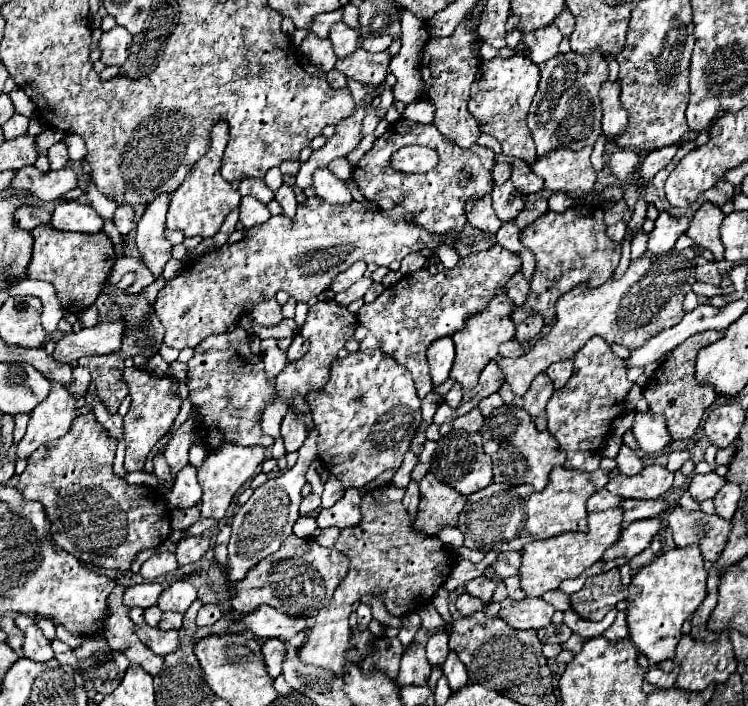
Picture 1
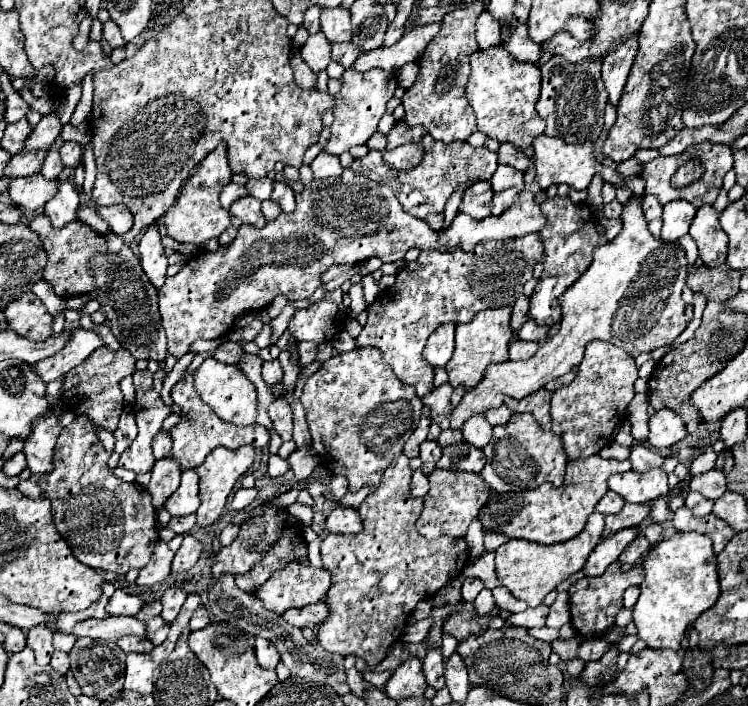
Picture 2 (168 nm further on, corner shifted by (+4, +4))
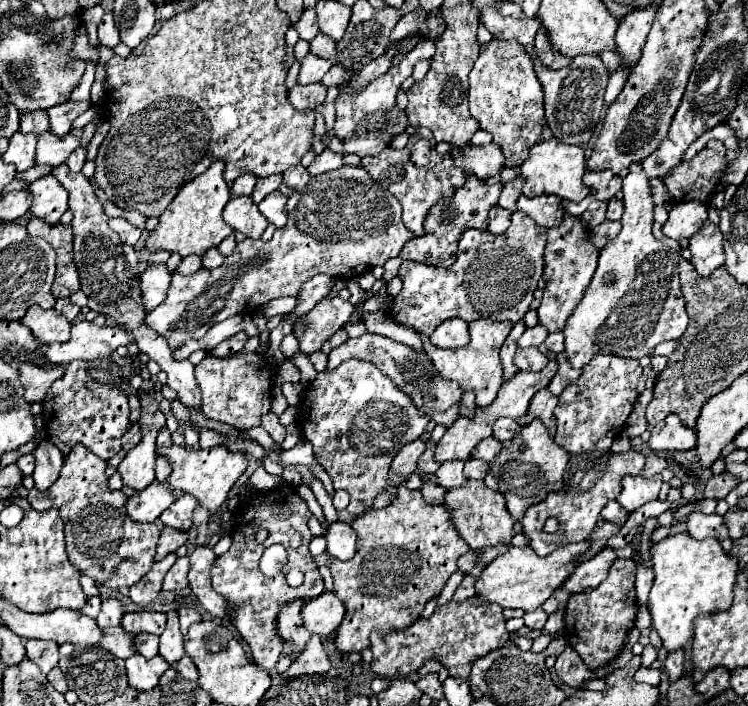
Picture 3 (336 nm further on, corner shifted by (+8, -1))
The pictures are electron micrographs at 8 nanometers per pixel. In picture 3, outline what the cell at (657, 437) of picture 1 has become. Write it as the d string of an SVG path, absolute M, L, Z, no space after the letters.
M671 414L651 430L649 446L655 452L661 450L691 450L697 446L697 432L681 424L679 416Z

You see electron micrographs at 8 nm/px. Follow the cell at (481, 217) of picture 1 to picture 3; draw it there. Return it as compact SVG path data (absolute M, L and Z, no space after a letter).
M467 172L467 182L455 190L455 194L451 196L449 202L445 204L444 200L439 201L427 214L425 218L425 234L421 238L411 238L403 250L401 250L401 258L403 260L415 260L415 262L423 262L423 264L439 264L439 266L451 266L457 260L457 244L449 244L449 242L459 242L459 236L463 236L465 230L487 230L489 220L487 214L493 206L497 206L499 194L503 190L503 184L497 182L493 186L485 184L481 178L477 178L473 172Z

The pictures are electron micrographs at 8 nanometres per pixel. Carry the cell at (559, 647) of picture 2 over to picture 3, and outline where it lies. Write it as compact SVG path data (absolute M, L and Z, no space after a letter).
M567 646L565 652L561 656L557 656L557 662L555 662L555 672L559 676L559 680L571 688L583 688L583 684L587 680L593 678L591 670L585 666L585 662L581 660L581 656L571 648Z

